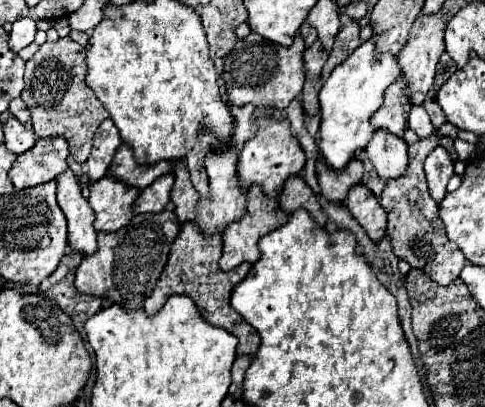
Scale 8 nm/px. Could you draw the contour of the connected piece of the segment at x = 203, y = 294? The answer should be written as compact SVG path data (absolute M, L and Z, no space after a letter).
M191 222L189 224L183 224L179 236L175 238L175 242L171 246L171 254L169 254L167 266L165 266L165 270L163 270L157 286L153 288L153 292L149 294L149 298L145 300L143 310L145 310L147 316L153 316L153 314L157 314L165 306L165 302L169 300L169 296L175 296L175 294L189 296L195 302L199 314L209 324L221 326L227 332L231 332L233 336L237 336L237 340L239 340L237 356L251 356L253 358L257 354L257 350L259 350L259 334L257 334L257 330L251 324L245 324L245 320L231 308L231 292L233 292L233 286L237 286L247 276L251 264L245 262L245 264L239 264L237 268L233 268L229 272L223 272L219 268L221 250L223 250L221 236L209 236L207 238L207 236L201 234L201 230L195 224L191 224Z

